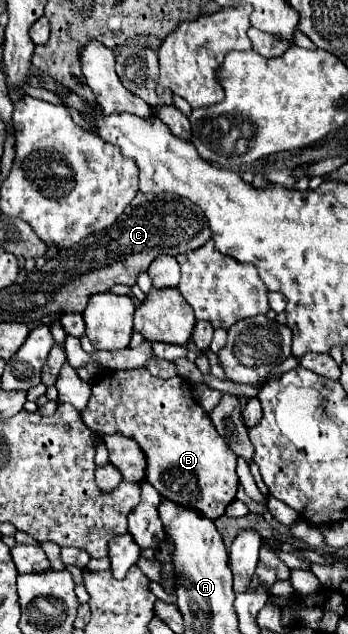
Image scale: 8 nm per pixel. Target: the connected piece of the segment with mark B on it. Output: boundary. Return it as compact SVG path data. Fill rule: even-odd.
M143 367L103 373L91 385L91 397L87 407L81 411L81 419L89 425L91 431L99 435L119 433L137 441L147 457L145 479L159 491L163 499L173 501L185 509L199 511L213 521L221 517L225 513L225 507L235 499L239 487L239 477L235 473L237 457L227 449L227 443L211 425L205 409L195 401L191 385L183 377L175 375L171 379L157 379Z

